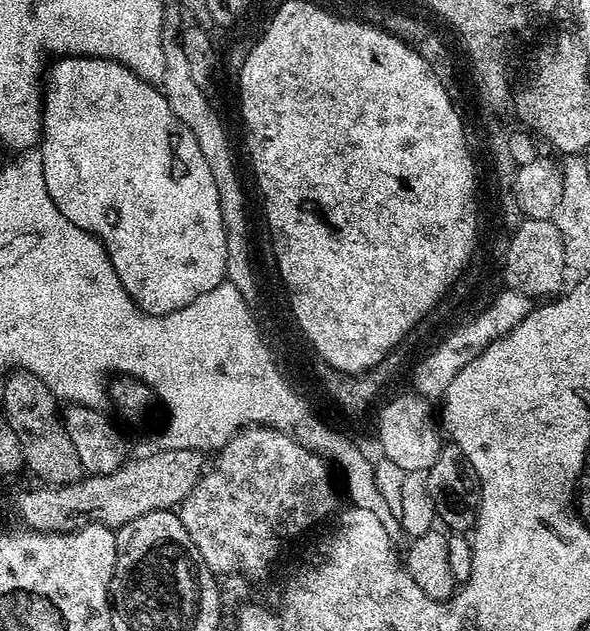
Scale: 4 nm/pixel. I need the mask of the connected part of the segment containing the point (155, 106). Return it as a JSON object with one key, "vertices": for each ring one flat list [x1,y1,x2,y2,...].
{"vertices":[[66,55,58,58,57,63,48,68,47,83,49,88,43,91,43,114,41,117,41,141,39,150,43,161,43,177,47,181,47,193,51,193,51,201,79,229,89,231,101,240,105,252,109,255,111,265,115,265,115,273,119,273,119,281,123,289,148,315,166,315,172,311,183,309,195,301,195,297,203,297,203,293,211,293,219,284,226,282,225,266,227,265,227,237,223,229,223,213,219,209,219,189,215,189,215,177,211,177,211,168,203,158,199,149,199,141,171,113,171,105,167,105,164,95,154,84,135,74,130,67,116,63,113,59,95,59,91,55]]}

